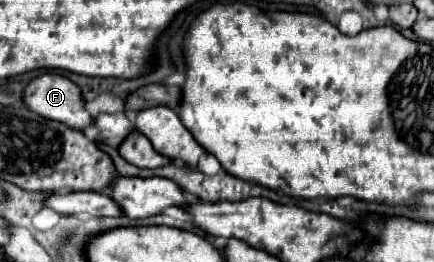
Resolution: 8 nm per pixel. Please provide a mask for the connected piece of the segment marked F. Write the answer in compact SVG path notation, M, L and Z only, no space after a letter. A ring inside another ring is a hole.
M45 73L29 81L23 91L23 103L51 121L61 121L73 129L85 129L93 123L83 109L81 89L63 75Z

